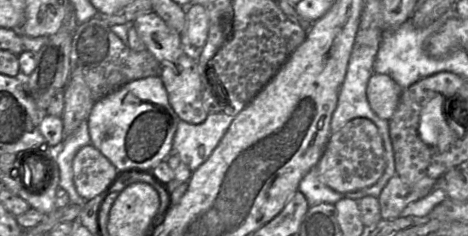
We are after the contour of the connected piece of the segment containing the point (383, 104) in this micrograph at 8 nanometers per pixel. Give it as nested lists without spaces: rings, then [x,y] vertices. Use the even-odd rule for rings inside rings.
[[[374,73],[367,85],[367,99],[372,110],[382,119],[394,115],[402,88],[387,74]]]

